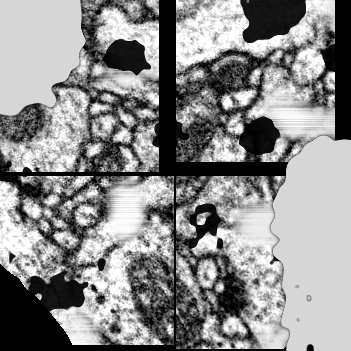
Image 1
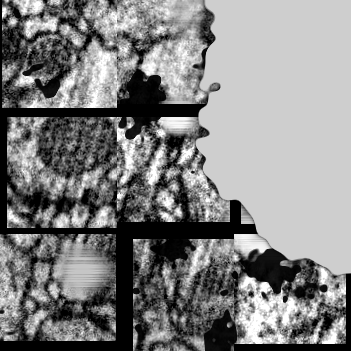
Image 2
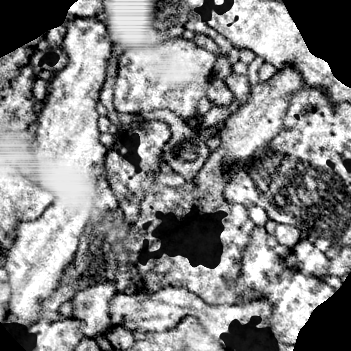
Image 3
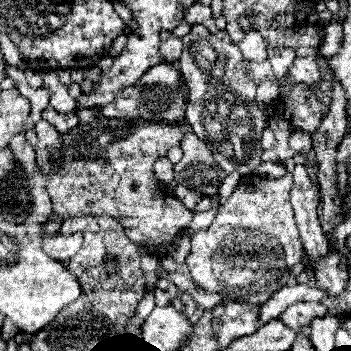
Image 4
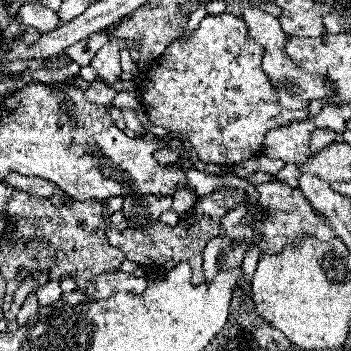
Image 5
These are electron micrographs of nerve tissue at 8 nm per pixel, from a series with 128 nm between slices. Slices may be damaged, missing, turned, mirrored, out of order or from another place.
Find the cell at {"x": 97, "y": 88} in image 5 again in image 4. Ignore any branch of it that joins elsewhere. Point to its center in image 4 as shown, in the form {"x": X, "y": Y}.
{"x": 170, "y": 50}

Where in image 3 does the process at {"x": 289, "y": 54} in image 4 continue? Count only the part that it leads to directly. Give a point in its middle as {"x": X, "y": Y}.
{"x": 170, "y": 203}

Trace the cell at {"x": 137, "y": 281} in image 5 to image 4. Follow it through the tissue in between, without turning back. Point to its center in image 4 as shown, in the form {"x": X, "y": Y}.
{"x": 245, "y": 255}

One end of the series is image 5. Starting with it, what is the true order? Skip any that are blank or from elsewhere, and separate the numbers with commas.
5, 3, 1, 2, 4

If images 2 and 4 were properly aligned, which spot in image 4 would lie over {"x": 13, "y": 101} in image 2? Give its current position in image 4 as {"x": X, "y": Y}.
{"x": 94, "y": 197}

